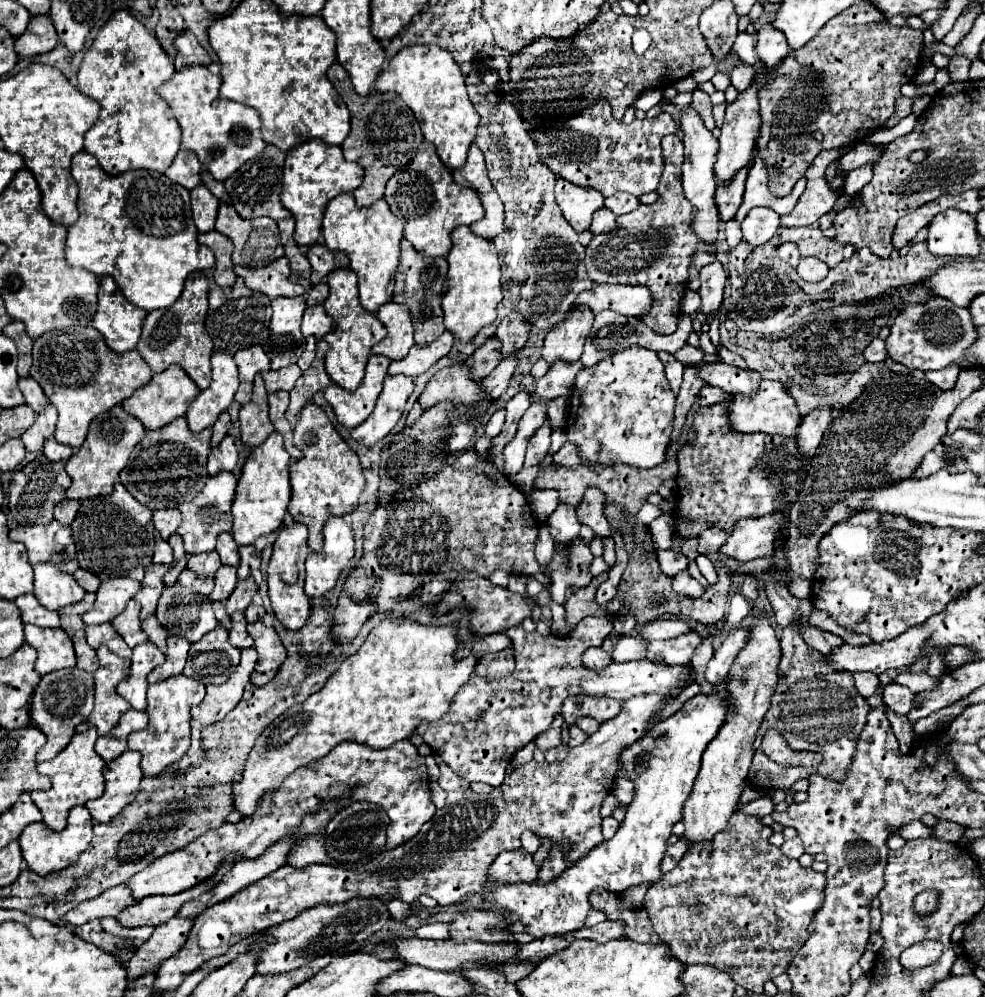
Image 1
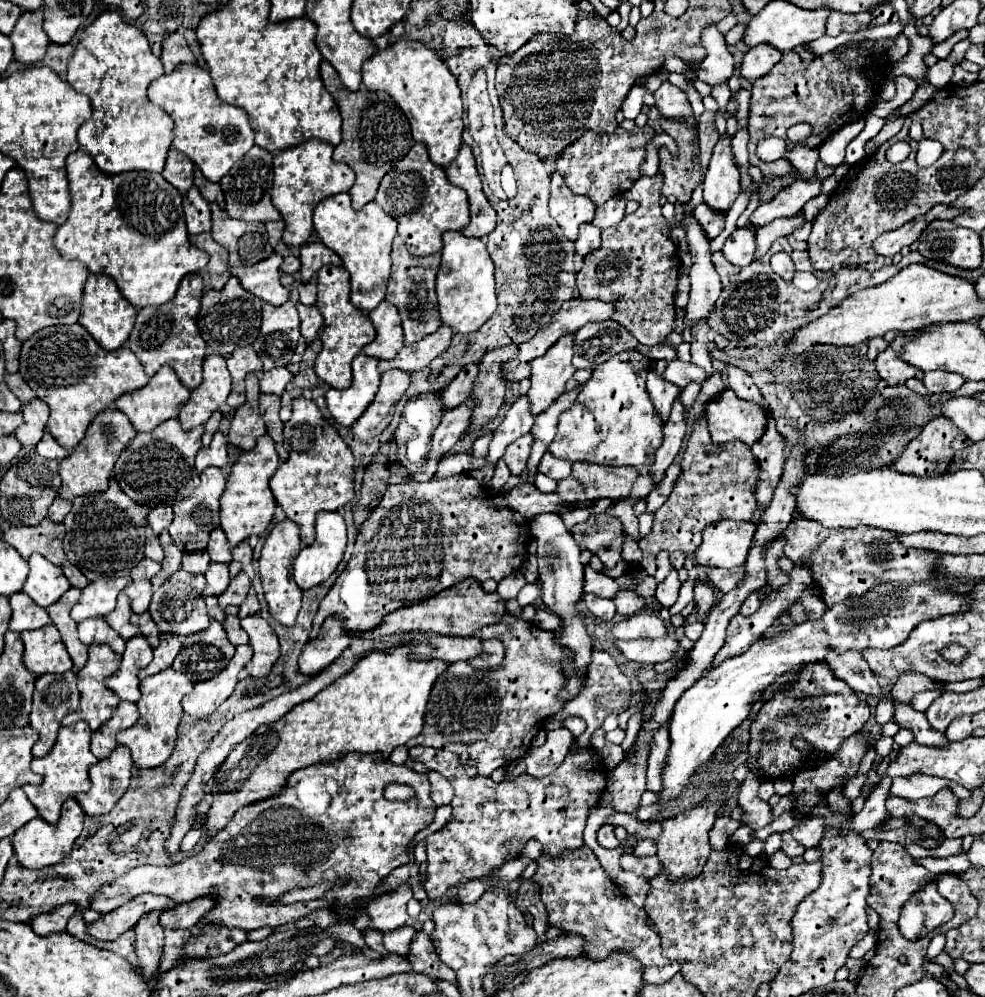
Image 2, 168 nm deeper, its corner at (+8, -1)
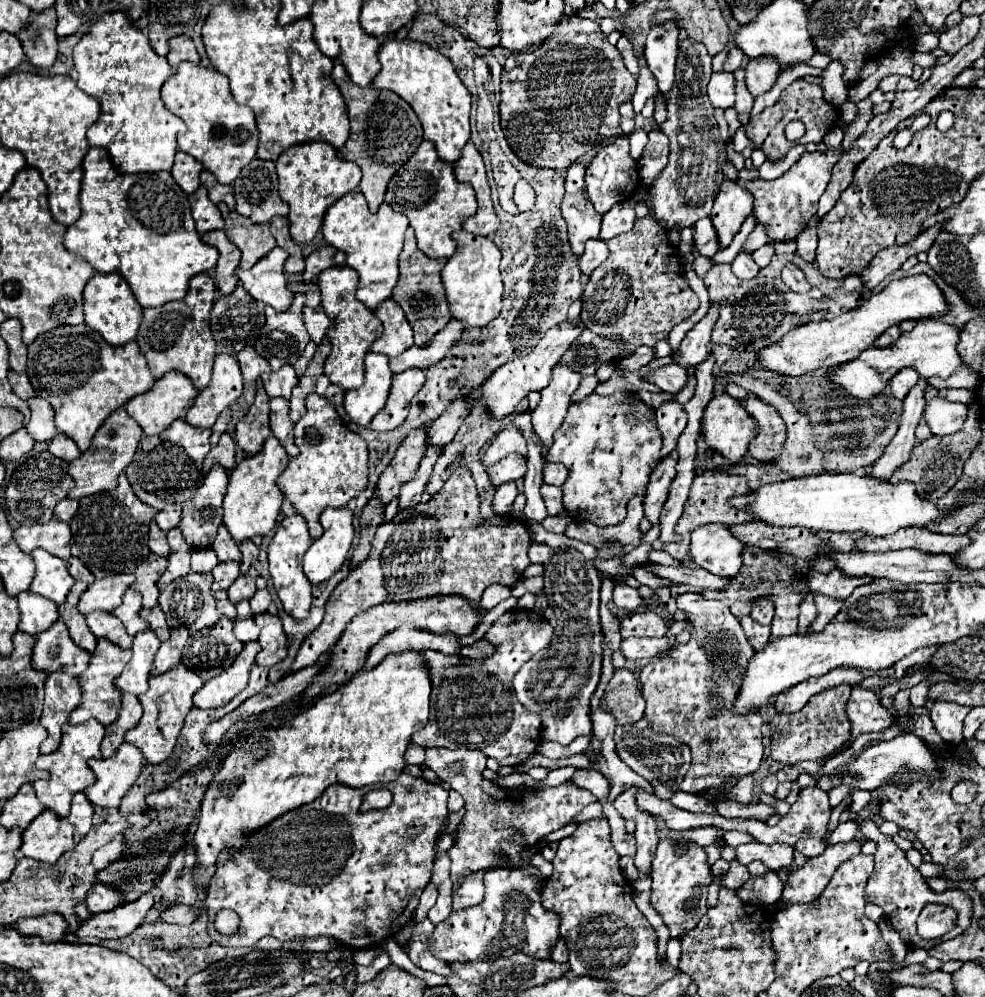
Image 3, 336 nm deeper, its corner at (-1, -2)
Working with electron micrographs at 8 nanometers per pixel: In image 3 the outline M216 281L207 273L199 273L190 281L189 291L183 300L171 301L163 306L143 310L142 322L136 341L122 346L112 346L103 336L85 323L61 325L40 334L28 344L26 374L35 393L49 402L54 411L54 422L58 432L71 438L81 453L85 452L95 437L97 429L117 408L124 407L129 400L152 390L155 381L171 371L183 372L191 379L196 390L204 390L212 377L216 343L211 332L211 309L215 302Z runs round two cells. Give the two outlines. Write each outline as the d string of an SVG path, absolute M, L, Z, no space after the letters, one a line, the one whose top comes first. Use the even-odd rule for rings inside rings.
M199 273L190 281L189 291L183 300L171 301L163 306L149 307L143 310L142 322L136 336L136 344L140 349L155 379L161 378L165 373L171 371L183 372L191 379L196 390L204 390L212 377L216 343L211 332L211 309L215 302L216 281L207 273Z
M85 323L61 325L37 336L28 344L26 374L35 393L53 408L58 432L71 438L81 453L114 410L152 390L156 381L136 341L112 346Z

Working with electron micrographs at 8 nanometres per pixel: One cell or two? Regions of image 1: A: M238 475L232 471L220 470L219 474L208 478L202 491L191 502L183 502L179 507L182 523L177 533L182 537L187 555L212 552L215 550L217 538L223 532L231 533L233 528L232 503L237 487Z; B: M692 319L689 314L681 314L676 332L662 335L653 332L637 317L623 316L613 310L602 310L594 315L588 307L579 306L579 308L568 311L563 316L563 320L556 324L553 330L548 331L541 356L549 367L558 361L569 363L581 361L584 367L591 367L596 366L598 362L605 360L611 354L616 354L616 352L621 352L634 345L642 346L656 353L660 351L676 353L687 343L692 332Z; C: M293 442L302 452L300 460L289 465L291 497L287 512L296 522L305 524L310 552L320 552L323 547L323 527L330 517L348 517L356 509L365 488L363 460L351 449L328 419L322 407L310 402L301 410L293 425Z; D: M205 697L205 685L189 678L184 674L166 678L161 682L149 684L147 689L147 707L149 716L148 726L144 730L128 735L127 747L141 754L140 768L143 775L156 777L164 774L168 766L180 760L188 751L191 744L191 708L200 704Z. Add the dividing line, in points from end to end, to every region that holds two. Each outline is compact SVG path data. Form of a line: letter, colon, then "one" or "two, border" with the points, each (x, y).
A: one
B: two, border (594, 315), (591, 328), (585, 338), (582, 352), (578, 358), (579, 360)
C: one
D: one

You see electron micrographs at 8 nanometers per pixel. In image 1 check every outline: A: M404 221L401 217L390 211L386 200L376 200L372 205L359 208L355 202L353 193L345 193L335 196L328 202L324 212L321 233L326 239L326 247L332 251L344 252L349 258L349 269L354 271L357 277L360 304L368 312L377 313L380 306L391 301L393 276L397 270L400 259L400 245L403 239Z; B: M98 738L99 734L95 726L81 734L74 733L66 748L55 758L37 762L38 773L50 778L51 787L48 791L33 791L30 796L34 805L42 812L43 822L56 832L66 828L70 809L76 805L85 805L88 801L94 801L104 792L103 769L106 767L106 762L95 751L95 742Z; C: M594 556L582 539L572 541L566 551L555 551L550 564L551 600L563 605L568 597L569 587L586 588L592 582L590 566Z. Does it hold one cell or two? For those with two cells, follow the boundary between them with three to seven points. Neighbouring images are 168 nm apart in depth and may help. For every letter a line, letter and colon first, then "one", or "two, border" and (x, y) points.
A: one
B: one
C: one

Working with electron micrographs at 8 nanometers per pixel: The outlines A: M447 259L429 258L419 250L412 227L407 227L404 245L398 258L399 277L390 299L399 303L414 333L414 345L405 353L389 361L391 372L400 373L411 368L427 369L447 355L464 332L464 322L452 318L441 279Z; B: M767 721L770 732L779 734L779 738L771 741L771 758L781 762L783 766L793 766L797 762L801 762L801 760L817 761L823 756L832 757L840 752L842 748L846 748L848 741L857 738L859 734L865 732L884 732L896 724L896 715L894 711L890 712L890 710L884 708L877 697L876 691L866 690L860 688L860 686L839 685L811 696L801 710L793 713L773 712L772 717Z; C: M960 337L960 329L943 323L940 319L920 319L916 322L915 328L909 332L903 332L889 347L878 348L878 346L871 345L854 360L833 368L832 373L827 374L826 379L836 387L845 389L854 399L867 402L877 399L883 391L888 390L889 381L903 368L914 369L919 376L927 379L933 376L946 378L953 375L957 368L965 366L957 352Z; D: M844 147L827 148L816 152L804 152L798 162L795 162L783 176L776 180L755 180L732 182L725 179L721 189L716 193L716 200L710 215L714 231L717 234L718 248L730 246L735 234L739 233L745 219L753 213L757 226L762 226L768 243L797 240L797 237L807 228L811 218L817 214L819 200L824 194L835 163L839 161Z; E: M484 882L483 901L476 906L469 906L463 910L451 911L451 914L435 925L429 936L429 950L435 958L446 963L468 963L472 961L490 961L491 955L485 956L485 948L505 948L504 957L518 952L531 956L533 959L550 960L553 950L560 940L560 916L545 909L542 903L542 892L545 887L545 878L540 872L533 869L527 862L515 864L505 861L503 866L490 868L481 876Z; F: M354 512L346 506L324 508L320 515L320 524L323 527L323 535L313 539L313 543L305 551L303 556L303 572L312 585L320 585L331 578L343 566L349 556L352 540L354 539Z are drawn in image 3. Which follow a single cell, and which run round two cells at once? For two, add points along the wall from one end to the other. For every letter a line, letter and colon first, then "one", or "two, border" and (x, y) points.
A: two, border (452, 318), (427, 343), (414, 345)
B: two, border (852, 687), (845, 705), (845, 713), (850, 723), (849, 737), (851, 739)
C: one
D: two, border (737, 183), (752, 196), (752, 212)
E: one
F: one

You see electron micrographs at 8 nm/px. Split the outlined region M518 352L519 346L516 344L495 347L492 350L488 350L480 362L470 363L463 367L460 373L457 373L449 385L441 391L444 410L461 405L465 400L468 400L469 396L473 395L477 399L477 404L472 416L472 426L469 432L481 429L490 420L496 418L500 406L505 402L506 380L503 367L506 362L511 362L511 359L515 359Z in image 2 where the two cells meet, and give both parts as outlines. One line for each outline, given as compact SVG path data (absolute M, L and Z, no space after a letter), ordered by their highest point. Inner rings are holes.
M510 344L488 350L479 362L479 373L474 382L472 395L477 404L472 416L469 432L475 432L496 418L500 406L505 402L504 364L515 359L519 346Z
M479 362L463 367L460 373L441 391L444 410L457 407L472 395L474 382L479 373Z

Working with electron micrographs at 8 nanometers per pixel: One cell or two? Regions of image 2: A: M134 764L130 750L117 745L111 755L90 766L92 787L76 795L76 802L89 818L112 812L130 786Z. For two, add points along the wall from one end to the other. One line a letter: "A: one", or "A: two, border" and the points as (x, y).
A: one

